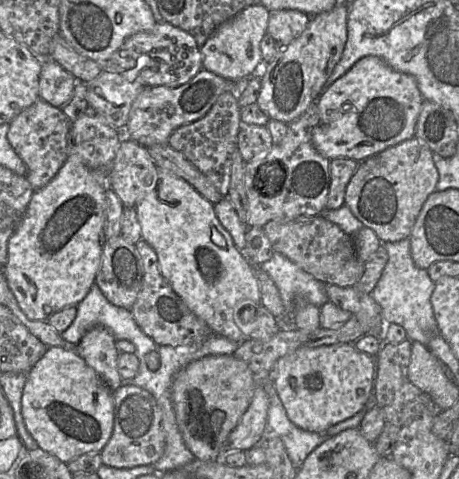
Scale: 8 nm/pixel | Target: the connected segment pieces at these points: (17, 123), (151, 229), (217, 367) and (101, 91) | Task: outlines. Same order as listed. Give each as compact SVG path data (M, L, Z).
M39 98L20 112L11 122L7 140L26 166L25 177L34 190L44 187L66 161L67 137L71 123L61 108Z
M157 167L157 186L136 204L141 240L150 245L158 258L161 273L187 307L213 331L214 335L243 343L244 334L235 322L236 305L249 300L261 304L261 292L254 274L253 264L244 252L239 251L230 233L219 222L214 204L204 198L186 180L172 172Z
M211 355L193 361L175 377L172 404L184 442L196 459L222 459L221 446L247 411L257 386L247 363L232 355Z
M104 70L85 83L90 112L109 126L123 130L127 124L133 102L144 89L138 81L129 82L119 73Z

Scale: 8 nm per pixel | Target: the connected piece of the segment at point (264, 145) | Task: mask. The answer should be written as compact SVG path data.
M241 124L237 136L237 149L245 162L262 152L268 152L272 146L272 137L266 126Z

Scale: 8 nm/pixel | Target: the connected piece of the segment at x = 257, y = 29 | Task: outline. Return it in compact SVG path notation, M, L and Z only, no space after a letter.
M262 4L251 5L221 24L200 48L203 69L227 80L242 82L256 73L263 60L260 42L267 33L269 11Z

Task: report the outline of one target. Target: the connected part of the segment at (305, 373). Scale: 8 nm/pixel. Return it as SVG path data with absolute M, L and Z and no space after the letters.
M349 343L301 347L280 358L273 370L274 384L289 420L300 429L320 434L352 417L369 403L375 375L375 357Z

